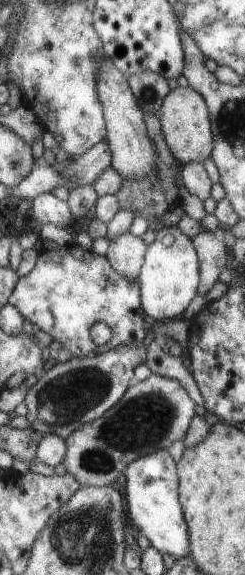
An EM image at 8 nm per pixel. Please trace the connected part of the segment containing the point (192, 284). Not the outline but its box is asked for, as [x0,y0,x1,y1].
[138,226,200,321]

